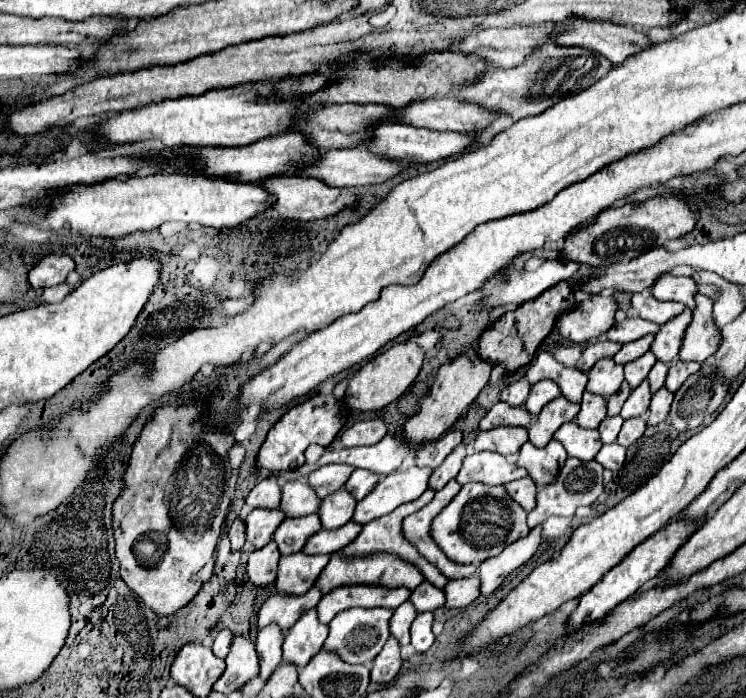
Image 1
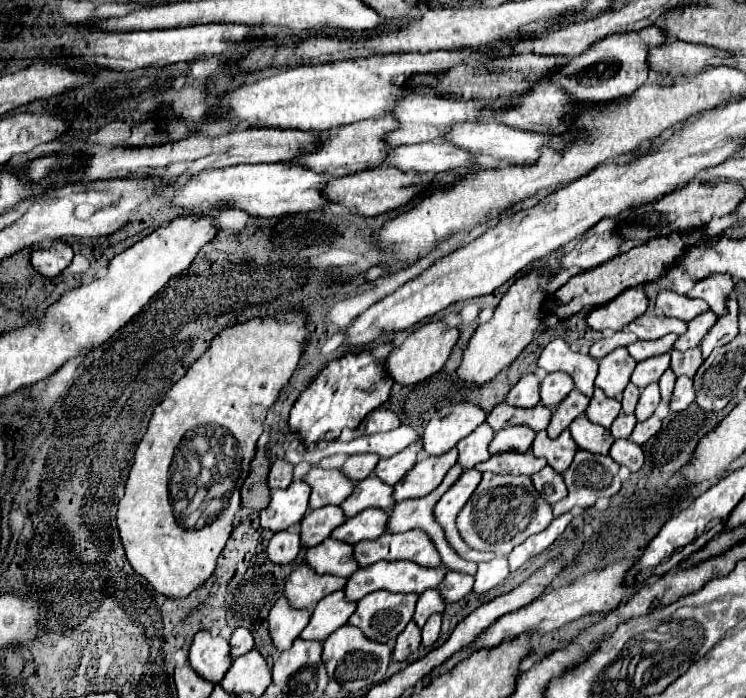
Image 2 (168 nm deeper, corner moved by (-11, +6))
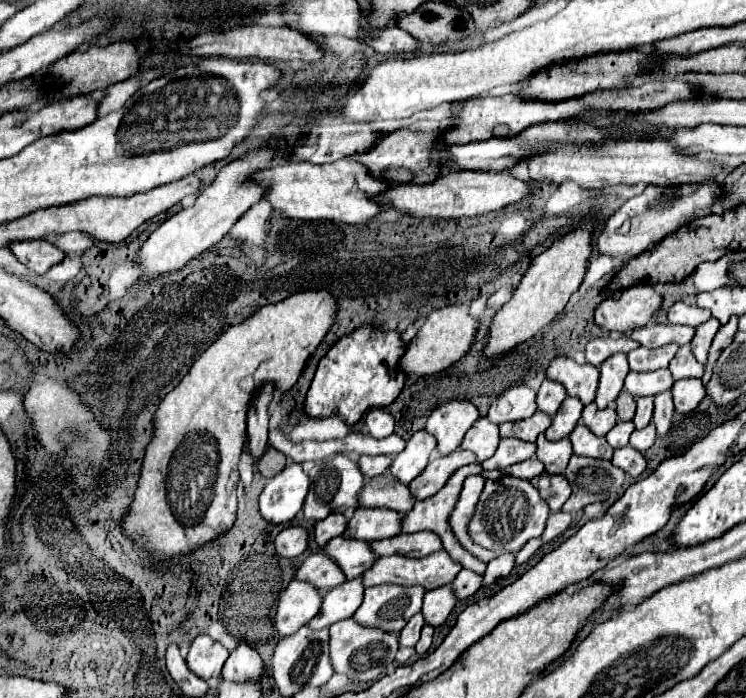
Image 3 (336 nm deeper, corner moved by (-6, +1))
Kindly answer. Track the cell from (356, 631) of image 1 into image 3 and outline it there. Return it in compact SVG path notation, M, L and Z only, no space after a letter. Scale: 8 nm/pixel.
M392 583L370 587L364 591L364 601L354 613L354 619L362 625L398 633L422 609L424 593L424 587L396 587Z

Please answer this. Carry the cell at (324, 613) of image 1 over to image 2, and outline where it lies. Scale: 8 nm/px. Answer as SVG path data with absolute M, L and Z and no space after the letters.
M375 562L371 566L359 568L355 574L351 574L351 578L347 578L347 584L343 588L347 602L359 602L363 596L375 592L375 590L387 590L387 592L397 592L397 594L423 594L429 588L437 588L437 584L441 582L443 574L447 572L447 568L439 566L439 568L423 568L415 562Z

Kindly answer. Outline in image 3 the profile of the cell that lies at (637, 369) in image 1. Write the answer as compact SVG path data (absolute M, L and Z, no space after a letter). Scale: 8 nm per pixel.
M658 369L658 371L652 371L652 373L634 373L630 371L626 381L624 381L624 387L628 393L632 393L636 399L642 397L644 393L662 393L662 391L668 391L672 387L674 379L670 375L670 369Z

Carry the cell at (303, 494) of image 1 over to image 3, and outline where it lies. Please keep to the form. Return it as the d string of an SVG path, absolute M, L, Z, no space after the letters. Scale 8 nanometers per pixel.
M334 455L326 461L320 461L312 467L310 475L310 491L304 501L304 517L312 521L322 521L330 513L344 513L348 507L356 509L358 507L358 493L362 491L366 477L362 471L356 467L358 463L352 461L346 455Z

